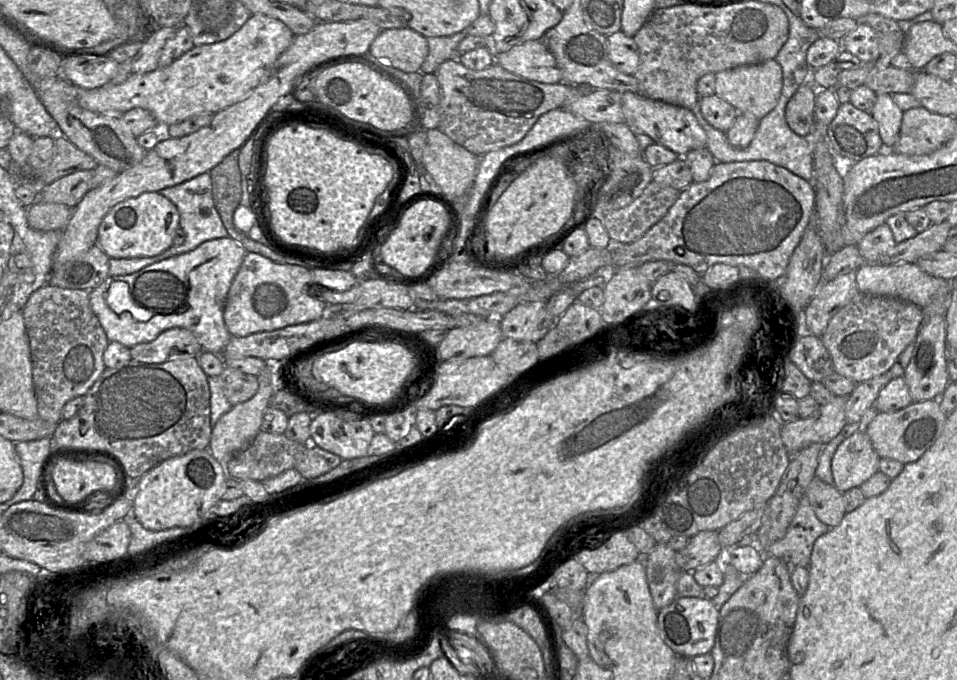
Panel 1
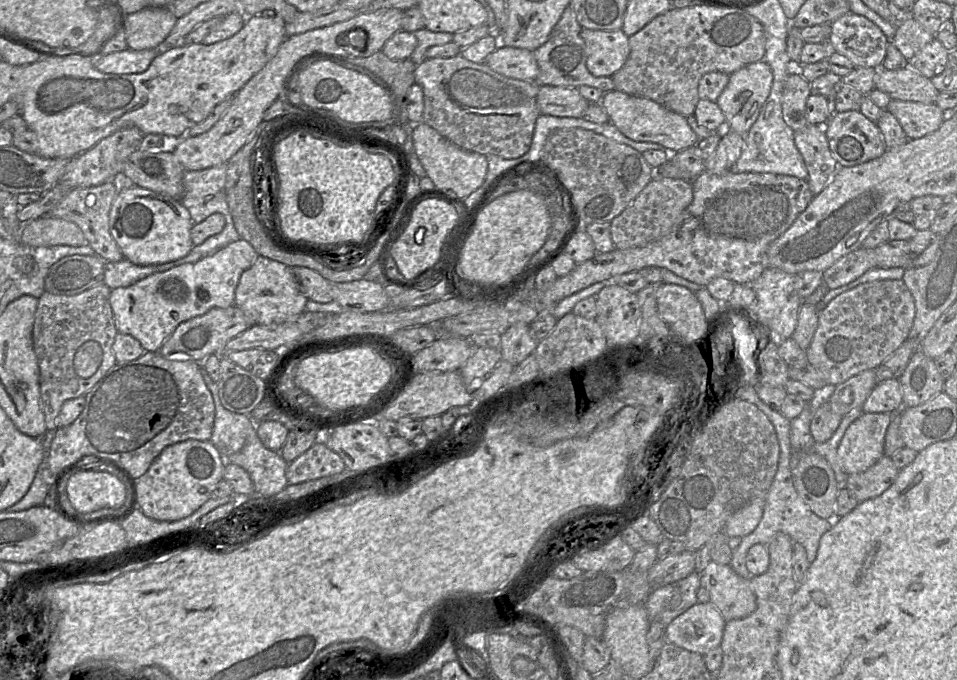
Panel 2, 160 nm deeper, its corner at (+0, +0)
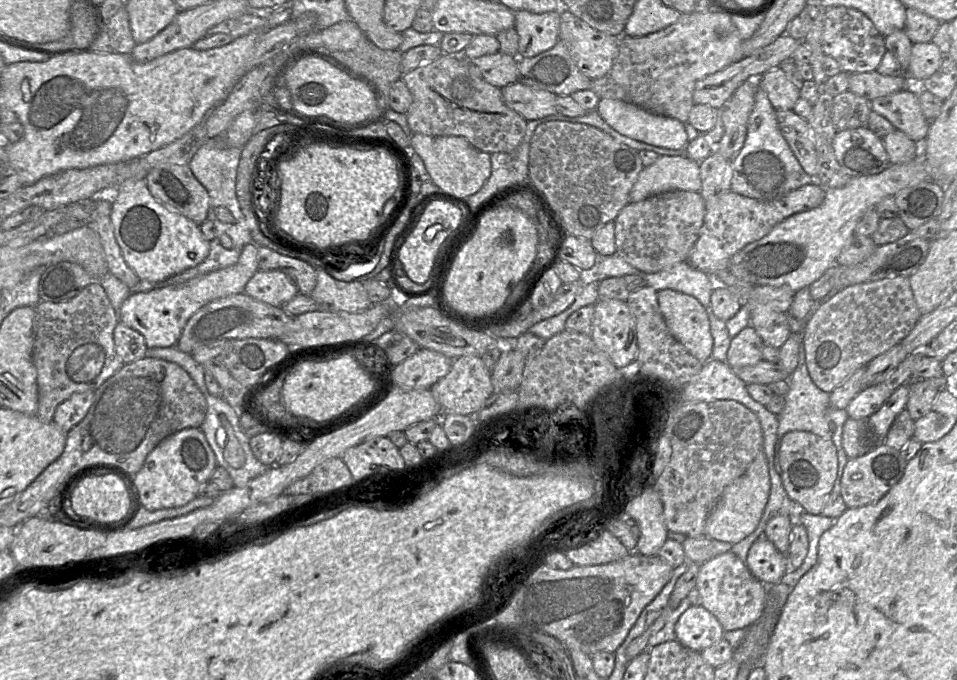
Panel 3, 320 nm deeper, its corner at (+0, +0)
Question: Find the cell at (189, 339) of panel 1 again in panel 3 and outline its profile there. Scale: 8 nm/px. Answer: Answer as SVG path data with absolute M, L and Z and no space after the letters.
M246 293L216 299L200 308L186 323L176 347L191 354L195 349L221 340L279 339L291 327L293 317L281 307L256 300Z

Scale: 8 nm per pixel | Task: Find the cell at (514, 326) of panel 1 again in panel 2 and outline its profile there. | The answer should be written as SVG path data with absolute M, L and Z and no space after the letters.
M518 322L501 335L500 352L516 366L534 352L538 342L530 335L529 324Z

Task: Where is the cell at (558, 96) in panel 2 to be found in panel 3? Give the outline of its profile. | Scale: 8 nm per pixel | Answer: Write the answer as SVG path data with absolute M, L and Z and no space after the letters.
M517 81L501 88L504 103L519 113L526 121L559 113L557 95Z

